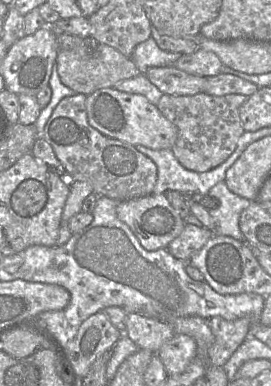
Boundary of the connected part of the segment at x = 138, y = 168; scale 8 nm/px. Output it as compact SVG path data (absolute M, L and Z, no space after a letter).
M82 93L64 97L53 110L45 124L42 135L39 135L52 146L56 157L70 175L69 184L73 181L85 181L92 186L96 195L106 196L118 201L152 194L157 181L157 166L154 161L139 152L135 146L108 137L92 127L87 118L86 98L87 95Z

